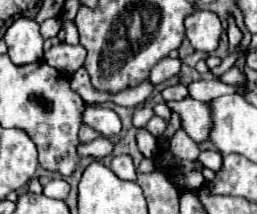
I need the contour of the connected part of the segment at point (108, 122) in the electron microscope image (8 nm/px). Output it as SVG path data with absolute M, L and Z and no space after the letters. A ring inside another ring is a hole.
M86 106L82 112L82 124L90 126L98 134L112 138L120 134L120 118L112 108L106 106Z

